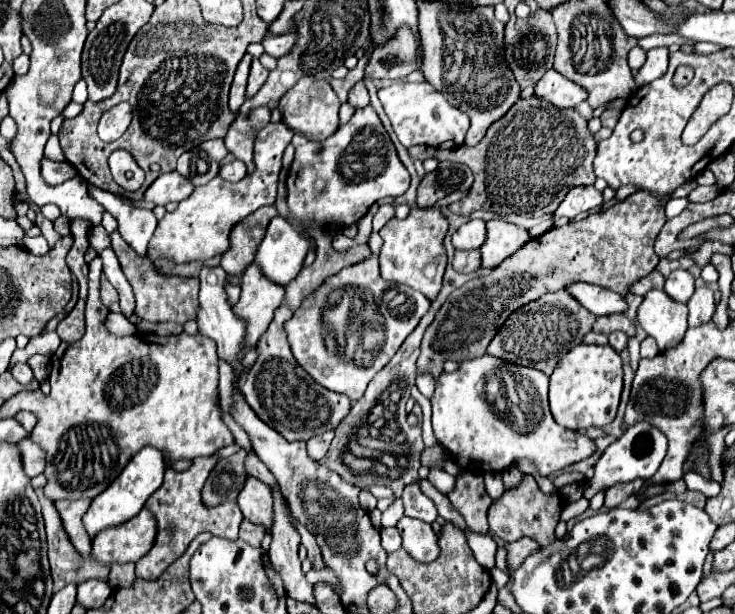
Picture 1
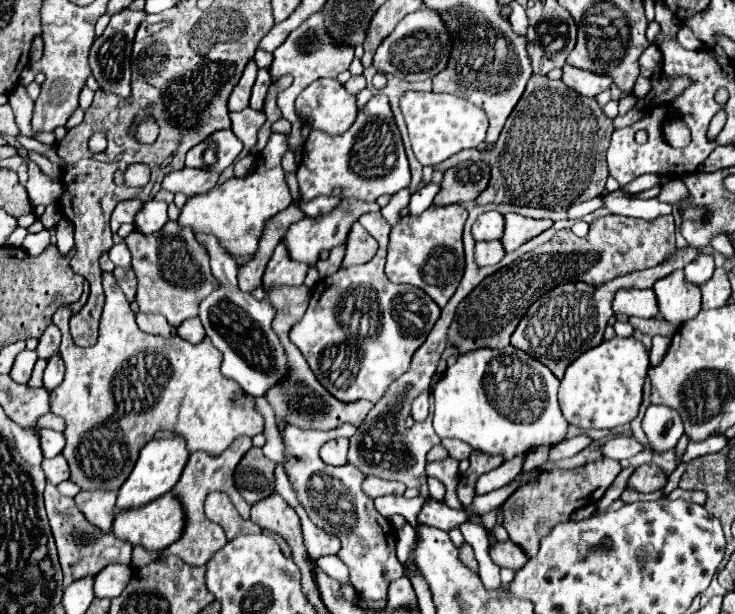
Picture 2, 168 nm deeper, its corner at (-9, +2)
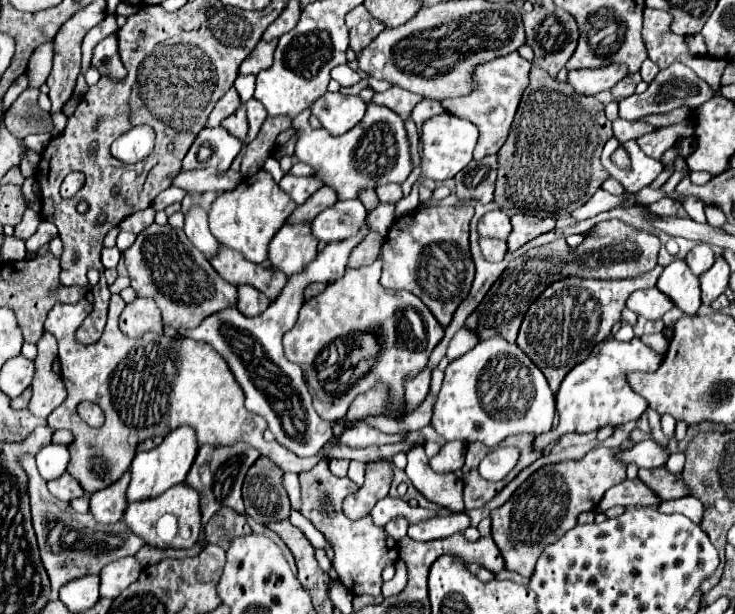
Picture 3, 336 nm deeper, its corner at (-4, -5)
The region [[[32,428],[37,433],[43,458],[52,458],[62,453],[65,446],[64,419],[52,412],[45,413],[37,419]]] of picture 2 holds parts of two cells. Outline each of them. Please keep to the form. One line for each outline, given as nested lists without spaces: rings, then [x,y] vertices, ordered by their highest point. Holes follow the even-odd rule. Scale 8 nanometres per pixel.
[[[52,412],[45,413],[37,419],[35,426],[47,429],[53,429],[53,431],[64,432],[65,422],[64,419],[58,415],[53,415]]]
[[[32,427],[37,433],[37,438],[41,446],[43,458],[52,458],[61,454],[65,446],[65,437],[63,432],[53,431],[53,429]]]

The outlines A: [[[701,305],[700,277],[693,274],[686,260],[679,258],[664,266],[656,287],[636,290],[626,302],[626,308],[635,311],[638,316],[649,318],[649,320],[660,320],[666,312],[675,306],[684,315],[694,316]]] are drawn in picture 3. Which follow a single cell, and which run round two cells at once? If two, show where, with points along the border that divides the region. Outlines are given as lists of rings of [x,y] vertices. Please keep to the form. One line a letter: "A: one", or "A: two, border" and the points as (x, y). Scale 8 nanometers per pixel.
A: two, border (655, 287), (662, 291), (675, 305)

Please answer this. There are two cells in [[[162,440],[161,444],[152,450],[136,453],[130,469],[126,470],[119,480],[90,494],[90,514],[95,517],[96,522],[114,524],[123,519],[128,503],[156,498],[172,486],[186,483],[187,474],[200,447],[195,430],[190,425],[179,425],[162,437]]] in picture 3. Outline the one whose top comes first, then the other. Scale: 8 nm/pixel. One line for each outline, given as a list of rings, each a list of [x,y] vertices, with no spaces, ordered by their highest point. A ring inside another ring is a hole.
[[[179,425],[162,437],[162,440],[152,450],[136,453],[130,467],[131,480],[126,492],[128,503],[156,498],[172,486],[186,483],[187,474],[200,447],[195,430],[190,425]]]
[[[130,469],[119,480],[90,494],[90,514],[100,524],[114,524],[123,519],[128,502],[126,492],[131,480]]]

